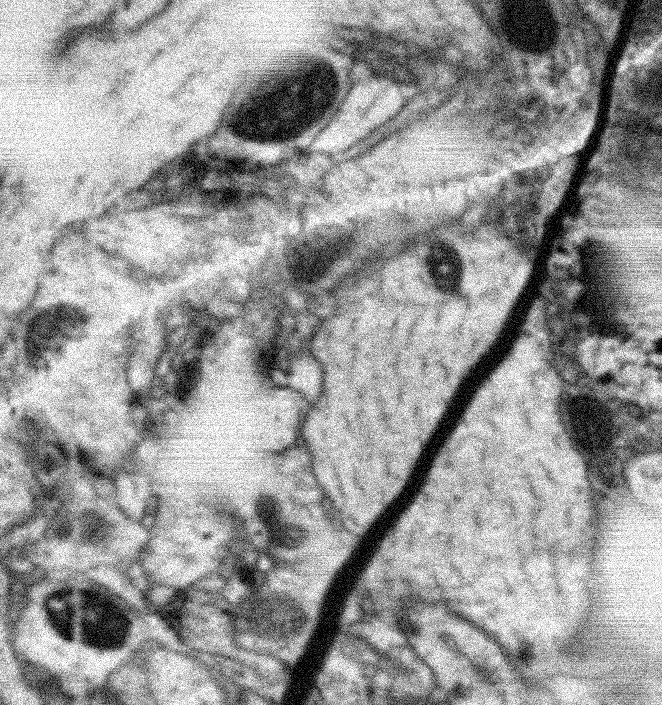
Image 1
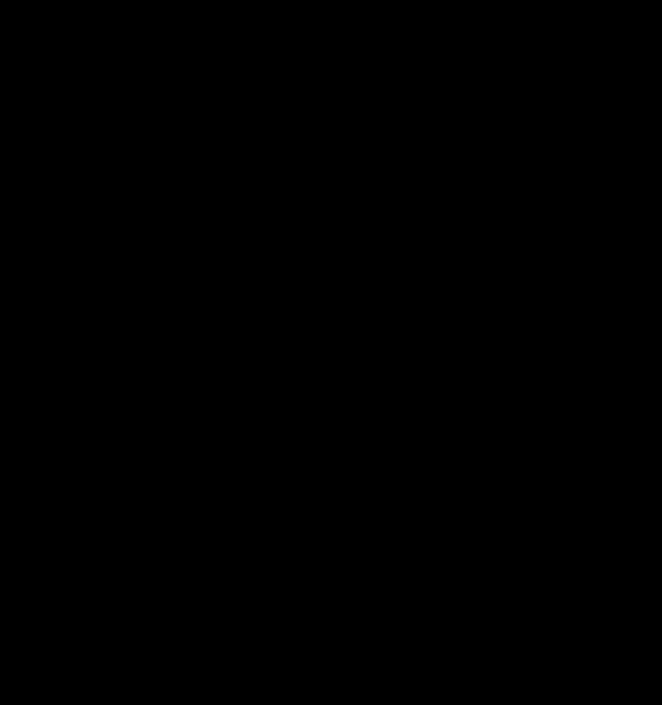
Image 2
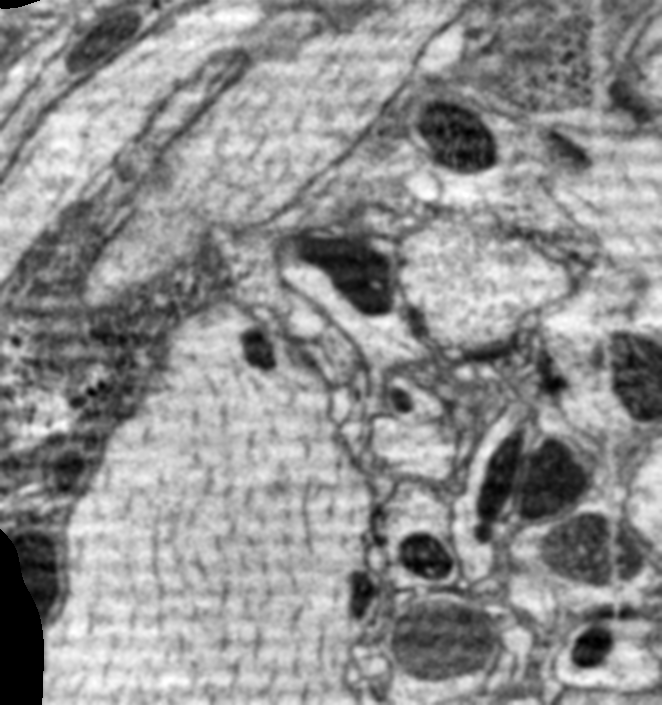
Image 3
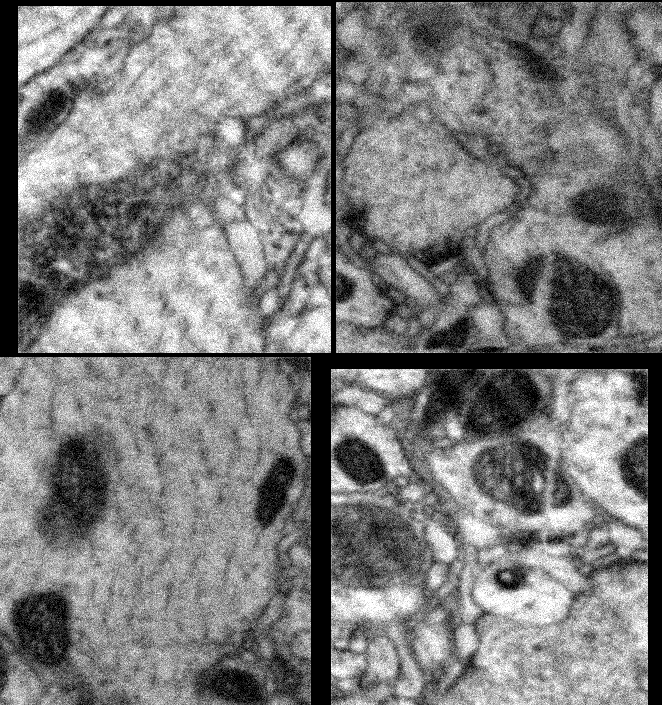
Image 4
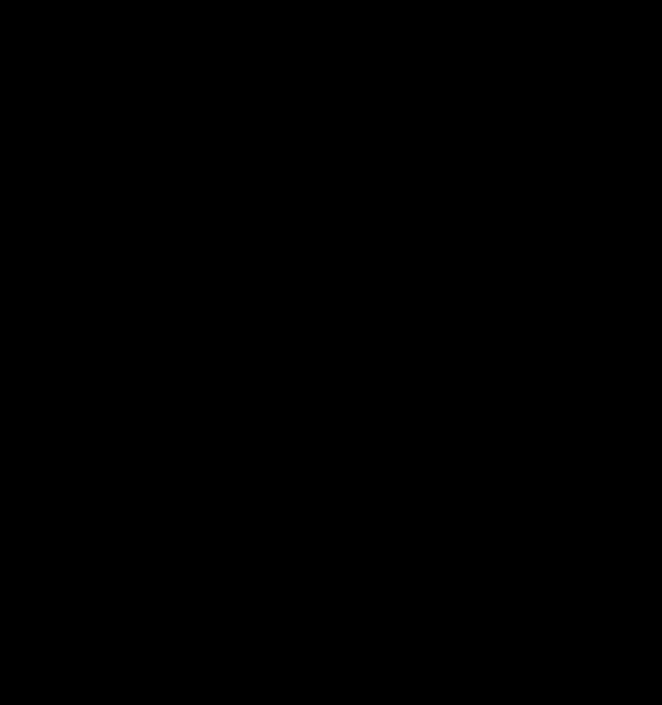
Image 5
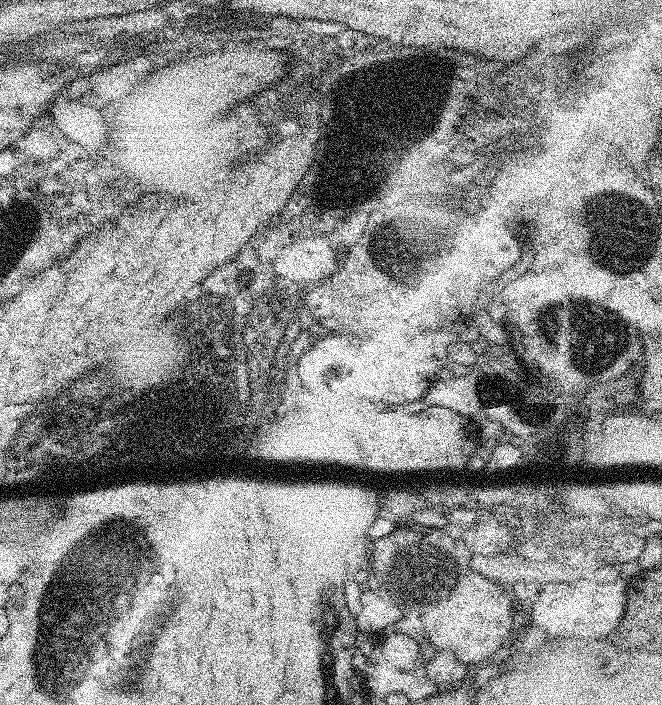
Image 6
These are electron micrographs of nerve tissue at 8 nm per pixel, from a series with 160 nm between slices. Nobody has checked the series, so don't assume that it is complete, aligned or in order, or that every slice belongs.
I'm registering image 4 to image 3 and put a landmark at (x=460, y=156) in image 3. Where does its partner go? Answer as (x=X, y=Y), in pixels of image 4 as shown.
(x=430, y=58)

